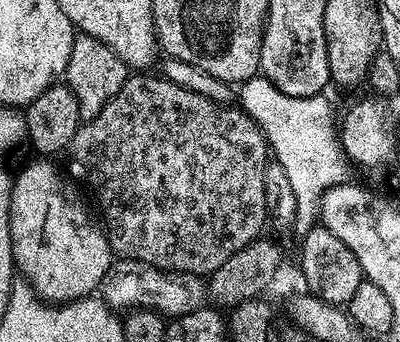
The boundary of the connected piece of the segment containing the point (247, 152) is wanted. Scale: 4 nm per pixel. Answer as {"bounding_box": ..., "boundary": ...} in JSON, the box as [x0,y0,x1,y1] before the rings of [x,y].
{"bounding_box":[70,74,270,277],"boundary":[[[148,74],[129,75],[128,81],[106,102],[106,106],[92,120],[81,123],[73,136],[70,145],[70,153],[78,163],[84,167],[96,196],[100,199],[100,208],[104,211],[103,223],[106,225],[108,241],[113,253],[123,259],[134,259],[138,262],[149,263],[150,266],[163,268],[168,272],[192,272],[200,277],[207,277],[217,272],[238,250],[242,250],[251,240],[257,239],[264,226],[269,223],[269,200],[266,188],[266,170],[270,163],[270,149],[265,135],[260,131],[259,125],[251,119],[239,106],[231,103],[211,100],[194,90],[185,88],[183,83],[172,80],[159,80],[156,76],[144,76]]]}

